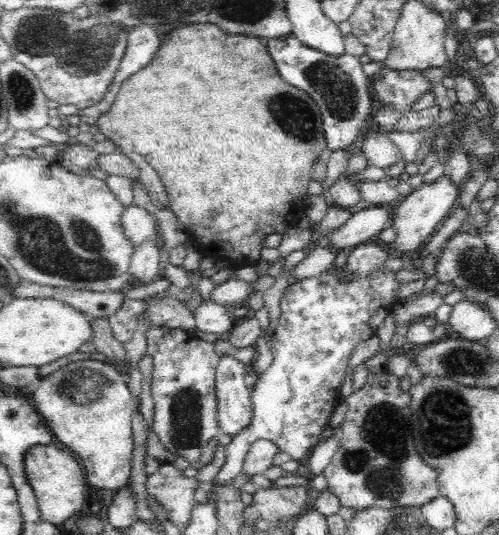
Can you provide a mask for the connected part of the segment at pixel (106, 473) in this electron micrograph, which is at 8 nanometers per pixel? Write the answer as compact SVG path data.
M79 360L71 362L51 372L49 376L39 380L33 388L32 404L39 414L45 418L47 427L53 436L65 444L71 452L81 458L83 470L87 475L86 482L94 489L117 490L124 487L131 474L131 457L133 439L131 420L133 420L134 404L127 387L127 378L119 375L119 371L109 363L100 360Z

